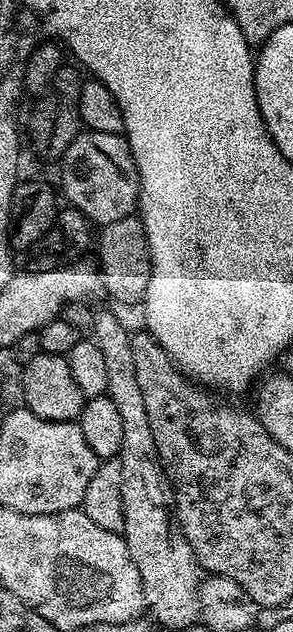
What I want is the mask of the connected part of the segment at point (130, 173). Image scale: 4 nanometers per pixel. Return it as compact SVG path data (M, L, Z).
M83 129L68 144L60 159L62 190L71 207L101 228L135 213L138 205L138 173L130 146L122 134Z

